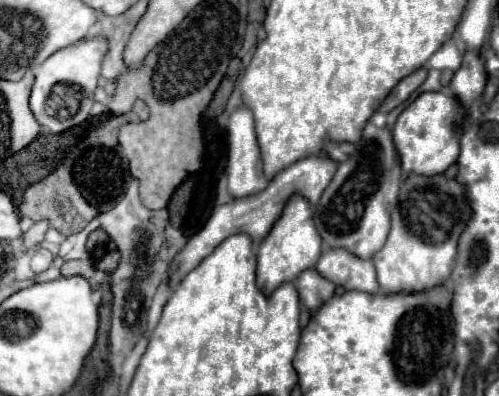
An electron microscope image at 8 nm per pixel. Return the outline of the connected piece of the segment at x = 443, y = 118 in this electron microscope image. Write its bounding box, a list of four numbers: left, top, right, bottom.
[392,91,466,175]

